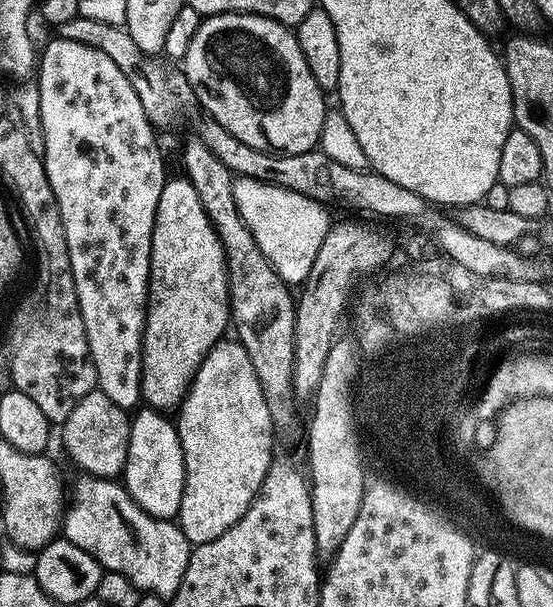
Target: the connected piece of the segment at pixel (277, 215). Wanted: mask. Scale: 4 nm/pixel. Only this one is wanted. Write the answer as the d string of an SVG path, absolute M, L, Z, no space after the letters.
M235 178L234 200L238 213L246 223L247 229L256 237L256 245L262 251L267 262L286 285L302 285L306 282L309 270L312 269L317 251L332 226L332 220L326 216L327 208L315 199L304 197L300 193L290 191L286 187L277 187L275 183L261 183L255 179Z

